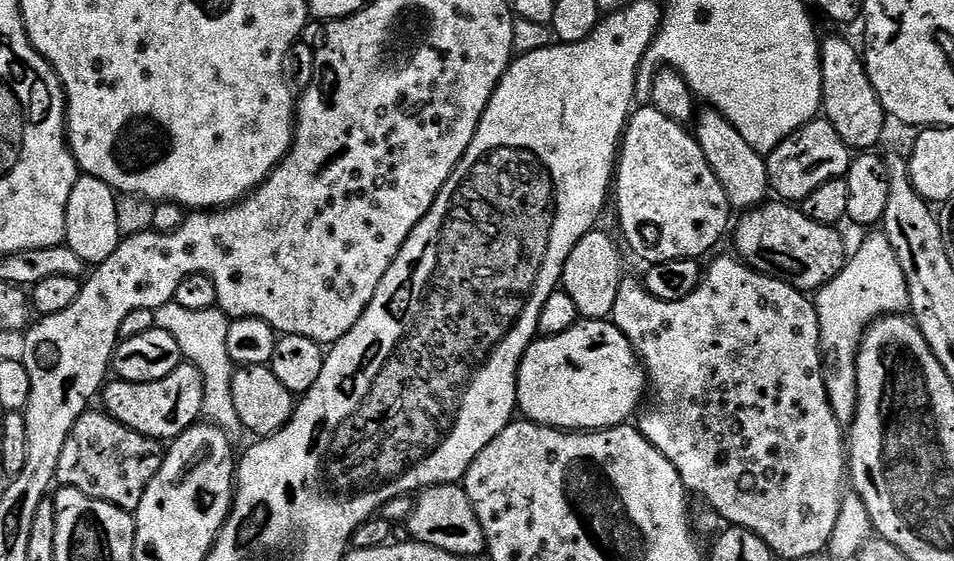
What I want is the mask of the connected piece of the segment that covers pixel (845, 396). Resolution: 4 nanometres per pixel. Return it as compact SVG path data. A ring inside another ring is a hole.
M880 230L869 232L872 233L861 242L860 249L853 256L851 253L847 257L844 269L831 282L819 289L814 296L816 313L820 323L820 361L824 367L824 381L830 398L830 406L841 426L851 425L856 413L858 382L852 383L852 370L856 367L856 355L860 349L860 339L864 337L864 331L872 321L879 320L881 316L894 316L909 311L906 276L895 256L890 238Z

